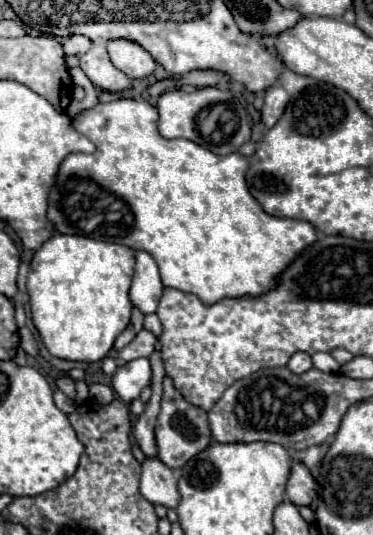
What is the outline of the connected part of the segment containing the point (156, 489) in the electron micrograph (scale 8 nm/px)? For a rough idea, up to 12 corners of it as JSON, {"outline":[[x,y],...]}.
{"outline":[[160,459],[142,463],[140,493],[152,505],[180,501],[174,471]]}

